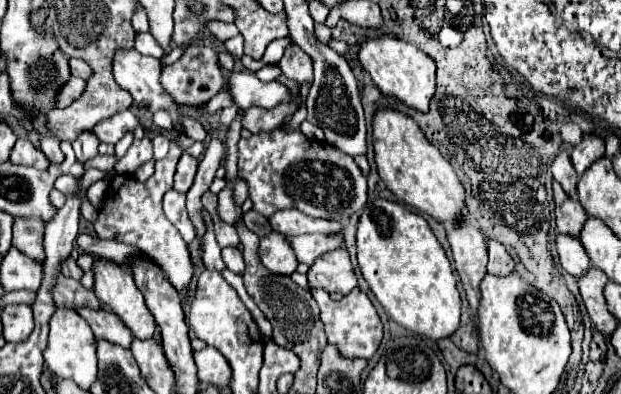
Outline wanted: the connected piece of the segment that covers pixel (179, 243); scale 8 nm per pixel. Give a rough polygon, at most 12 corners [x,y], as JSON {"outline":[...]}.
{"outline":[[182,147],[140,183],[114,175],[94,229],[142,249],[184,291],[188,245],[162,213]]}

